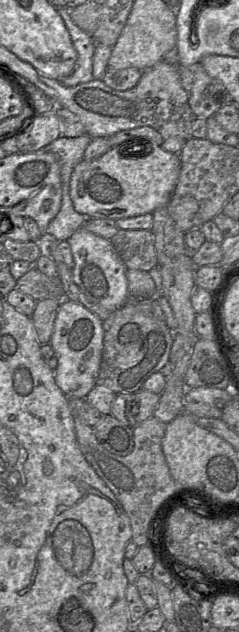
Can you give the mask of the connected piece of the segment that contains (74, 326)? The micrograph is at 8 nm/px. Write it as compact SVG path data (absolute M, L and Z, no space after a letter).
M62 300L49 344L57 357L55 381L68 398L85 399L96 385L103 352L103 321L83 305Z

